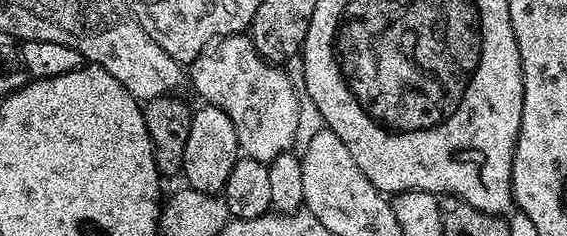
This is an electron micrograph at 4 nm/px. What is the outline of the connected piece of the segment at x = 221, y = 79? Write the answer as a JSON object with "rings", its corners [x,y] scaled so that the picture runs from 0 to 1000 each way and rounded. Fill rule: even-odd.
{"rings":[[[414,148],[379,174],[369,216],[333,263],[332,343],[342,356],[344,386],[358,411],[362,441],[381,449],[409,504],[420,627],[432,661],[473,691],[487,674],[487,657],[520,627],[527,381],[508,335],[503,288],[462,246],[439,153]]]}

